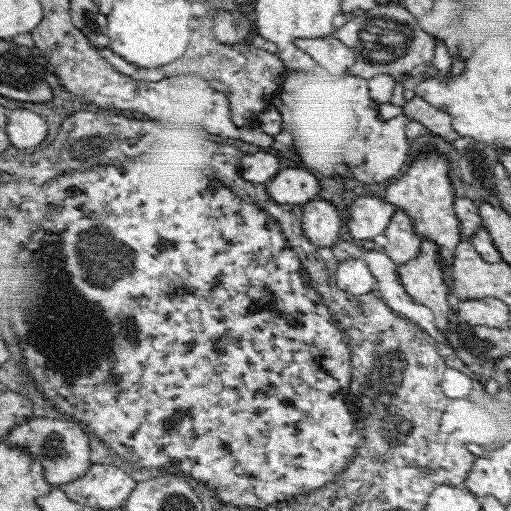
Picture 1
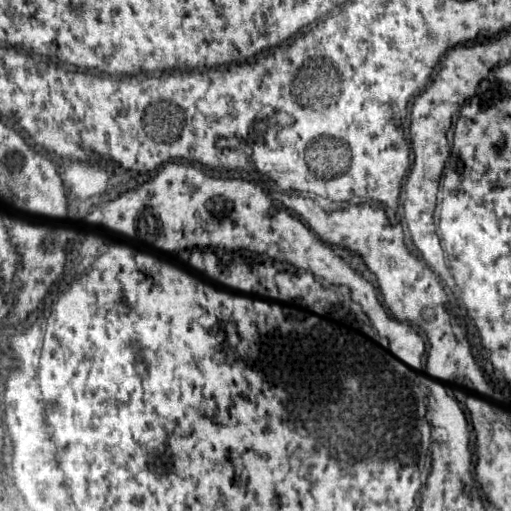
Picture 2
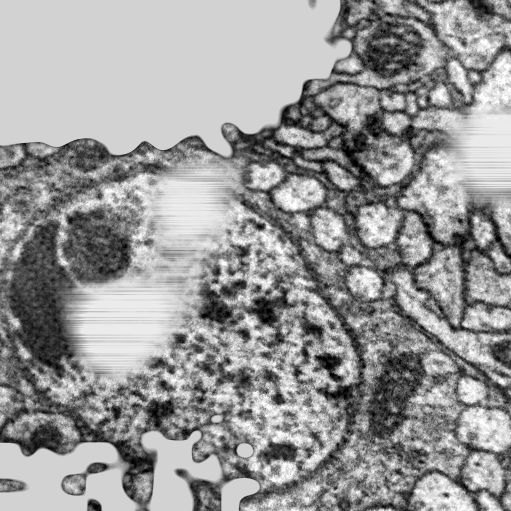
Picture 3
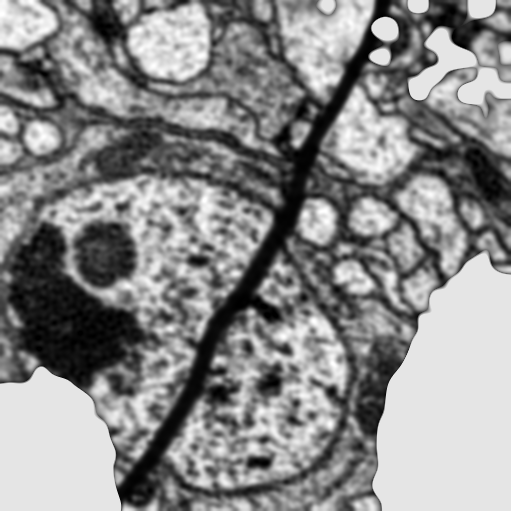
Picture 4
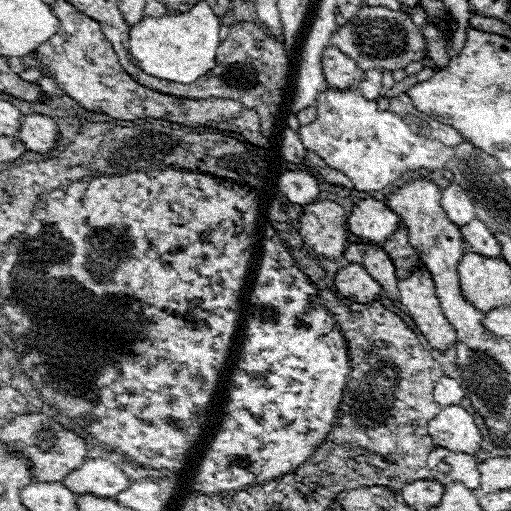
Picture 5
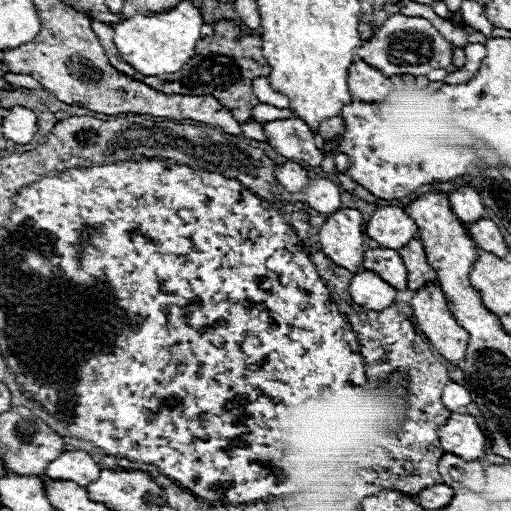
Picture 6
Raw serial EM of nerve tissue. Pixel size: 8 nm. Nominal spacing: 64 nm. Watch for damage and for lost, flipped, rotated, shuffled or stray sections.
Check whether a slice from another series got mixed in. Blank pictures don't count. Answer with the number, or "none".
2

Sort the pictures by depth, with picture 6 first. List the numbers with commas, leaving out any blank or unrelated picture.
6, 5, 4, 1, 3

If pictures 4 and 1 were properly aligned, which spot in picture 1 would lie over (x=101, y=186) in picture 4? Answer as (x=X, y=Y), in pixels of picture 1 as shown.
(x=78, y=173)

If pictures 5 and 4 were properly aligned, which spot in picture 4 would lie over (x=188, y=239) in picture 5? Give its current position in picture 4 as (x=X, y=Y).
(x=184, y=240)

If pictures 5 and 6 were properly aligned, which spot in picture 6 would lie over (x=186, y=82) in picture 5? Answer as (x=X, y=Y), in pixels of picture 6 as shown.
(x=169, y=76)

